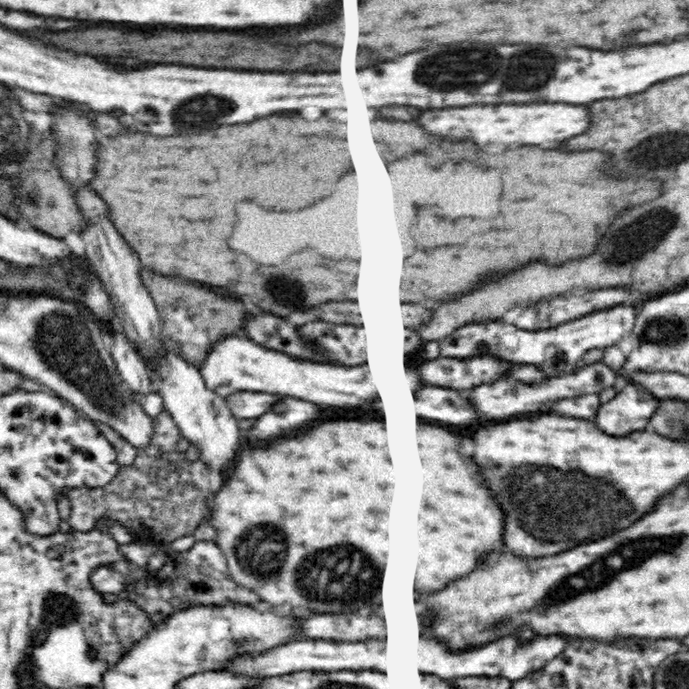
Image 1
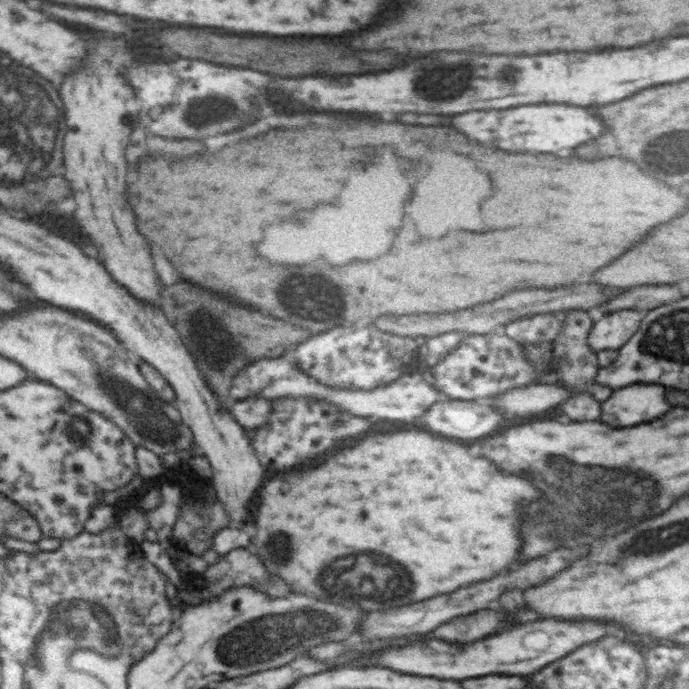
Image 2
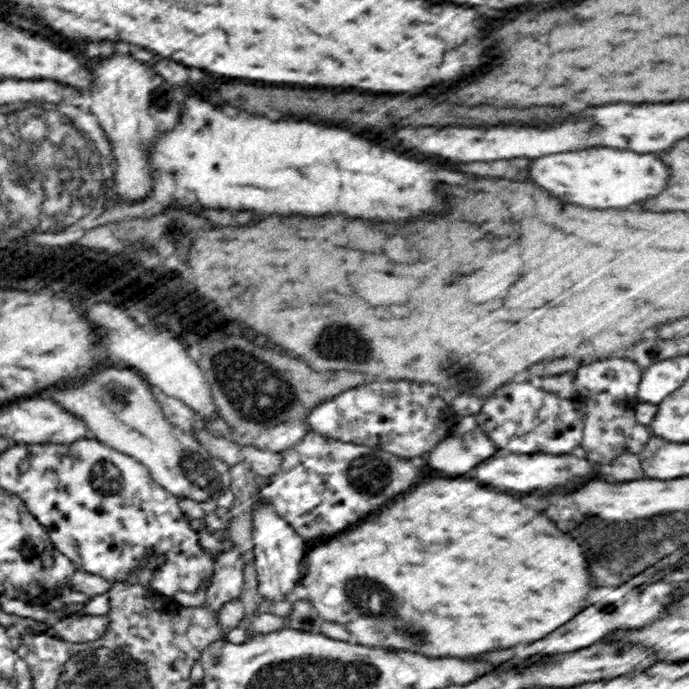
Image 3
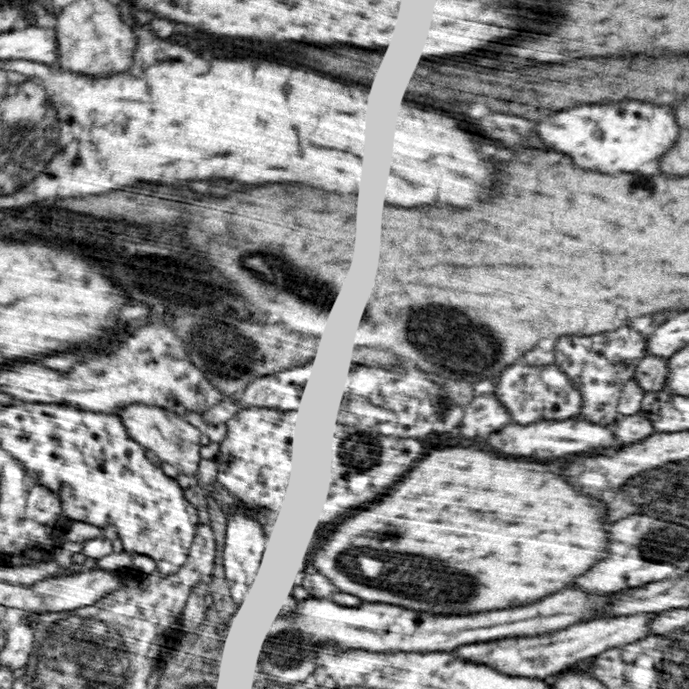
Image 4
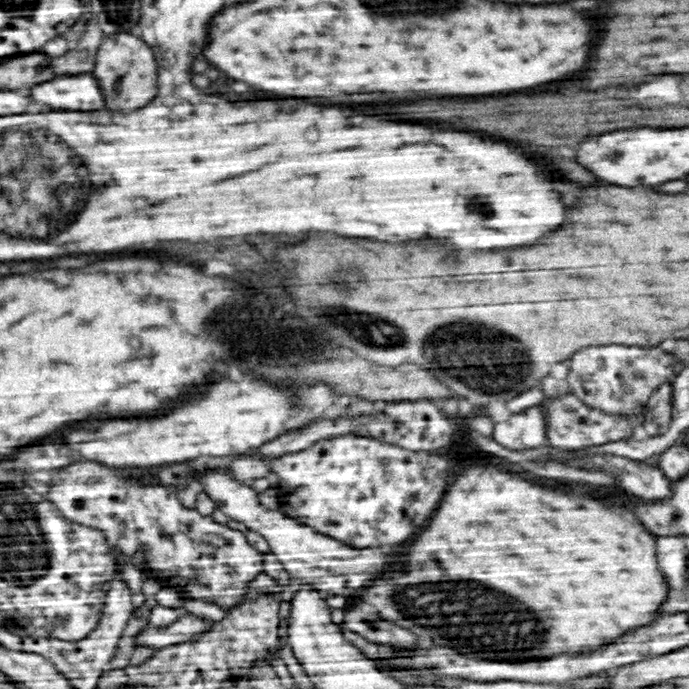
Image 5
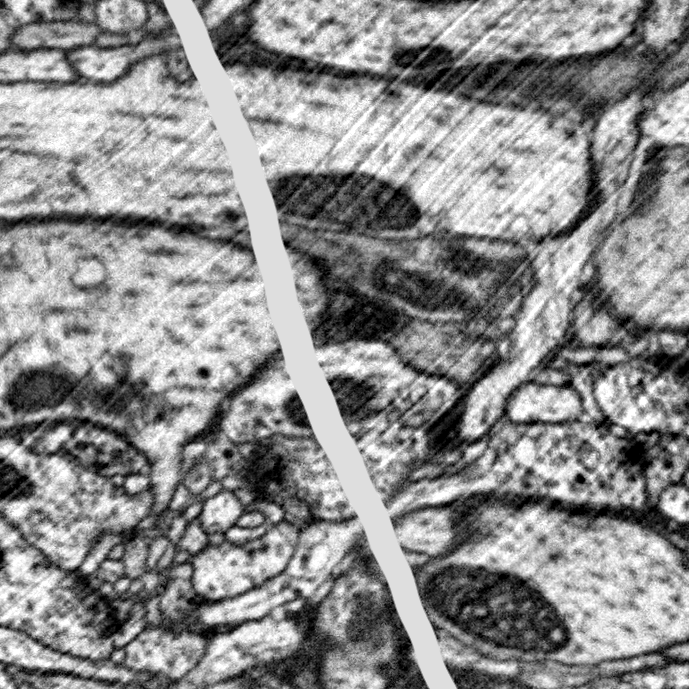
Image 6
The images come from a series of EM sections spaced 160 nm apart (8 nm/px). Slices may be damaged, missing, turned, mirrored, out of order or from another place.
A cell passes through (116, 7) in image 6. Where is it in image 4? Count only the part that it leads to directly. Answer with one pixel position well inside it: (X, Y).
(93, 39)

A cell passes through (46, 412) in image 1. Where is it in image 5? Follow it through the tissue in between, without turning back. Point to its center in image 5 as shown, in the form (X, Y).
(203, 561)

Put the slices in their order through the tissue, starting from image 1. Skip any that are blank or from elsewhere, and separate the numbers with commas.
1, 2, 3, 4, 5, 6

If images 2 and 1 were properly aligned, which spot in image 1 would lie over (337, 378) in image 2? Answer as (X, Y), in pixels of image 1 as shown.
(319, 371)

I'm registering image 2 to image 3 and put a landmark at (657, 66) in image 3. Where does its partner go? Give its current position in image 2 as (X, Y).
(621, 15)

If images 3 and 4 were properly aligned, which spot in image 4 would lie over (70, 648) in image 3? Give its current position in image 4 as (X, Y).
(46, 603)

